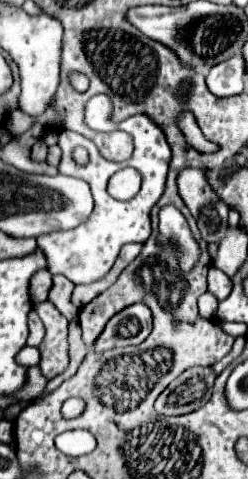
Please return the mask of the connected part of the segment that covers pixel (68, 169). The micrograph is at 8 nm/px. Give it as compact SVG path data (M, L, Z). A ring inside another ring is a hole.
M135 114L135 116L127 118L125 122L121 122L117 128L129 132L133 136L133 142L135 142L133 156L129 160L121 162L121 164L105 160L99 154L97 146L79 132L65 130L65 132L59 134L59 146L63 150L59 172L65 174L65 176L91 180L89 186L91 186L91 192L93 192L95 210L93 210L91 218L87 222L79 224L75 230L51 232L51 234L39 236L37 242L39 242L39 248L45 250L47 260L51 262L49 272L51 274L63 274L73 284L91 284L91 282L103 278L111 270L111 266L113 266L113 262L115 262L115 258L117 258L123 244L127 244L127 242L145 242L151 236L151 216L149 214L151 214L151 208L159 202L159 198L163 194L163 188L165 188L167 168L169 168L169 162L171 162L171 148L167 144L167 138L165 138L165 132L161 130L161 126L157 122L153 122L147 114ZM77 146L83 146L89 152L89 162L85 166L79 166L73 160L73 150ZM127 166L135 168L141 174L143 184L141 184L141 190L135 198L131 198L127 202L119 202L119 200L115 200L107 194L105 186L107 186L109 176L113 176L117 170L127 168Z

